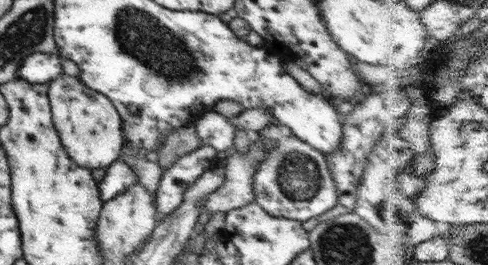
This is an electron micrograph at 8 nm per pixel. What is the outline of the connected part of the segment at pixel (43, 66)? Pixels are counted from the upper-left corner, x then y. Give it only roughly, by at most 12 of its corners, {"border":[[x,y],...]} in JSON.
{"border":[[33,53],[19,79],[45,84],[63,73],[61,55]]}

